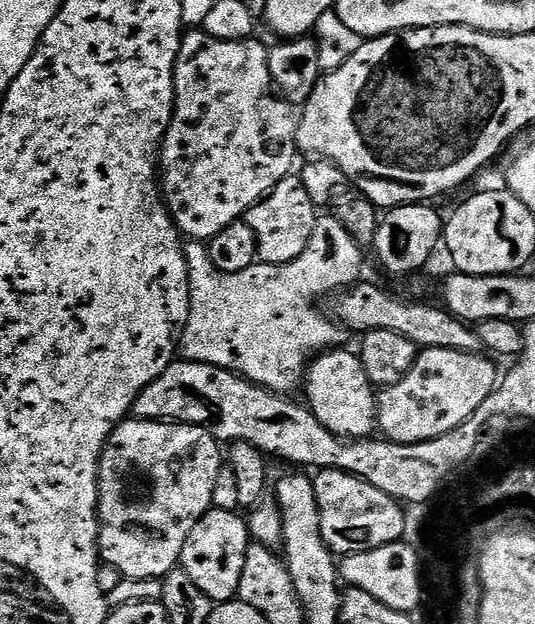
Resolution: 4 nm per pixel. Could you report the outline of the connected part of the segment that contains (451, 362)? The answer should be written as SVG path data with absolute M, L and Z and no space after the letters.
M422 348L418 351L418 358L412 364L408 376L396 384L379 389L376 394L376 426L381 437L388 442L400 445L418 445L421 442L432 441L436 437L452 432L458 425L466 421L500 381L500 371L489 362L489 357L481 353L469 354L463 350L449 350L448 348Z

